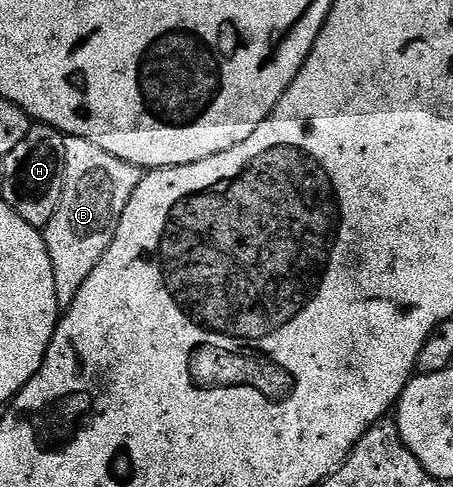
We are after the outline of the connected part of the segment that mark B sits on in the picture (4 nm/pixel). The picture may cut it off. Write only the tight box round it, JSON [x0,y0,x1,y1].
[42,136,142,307]

